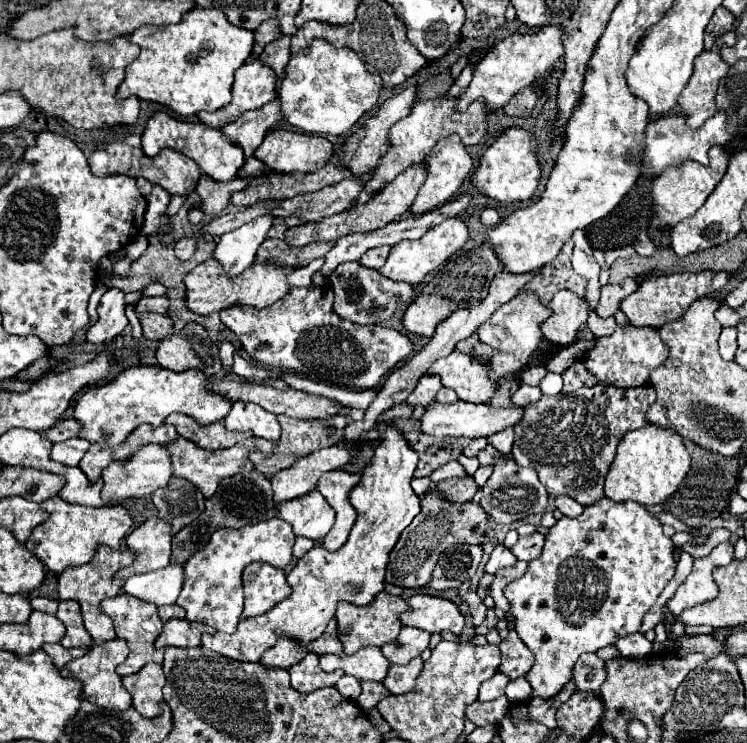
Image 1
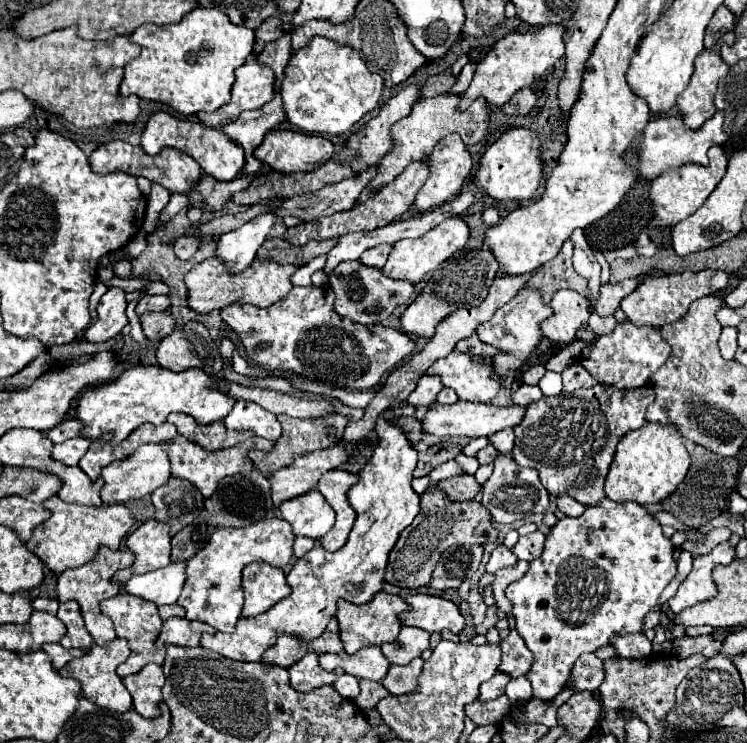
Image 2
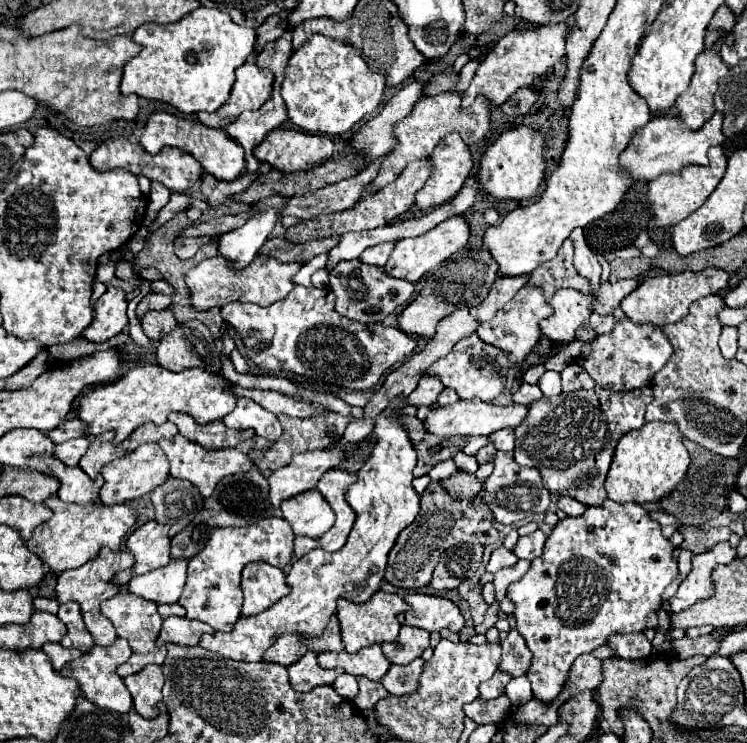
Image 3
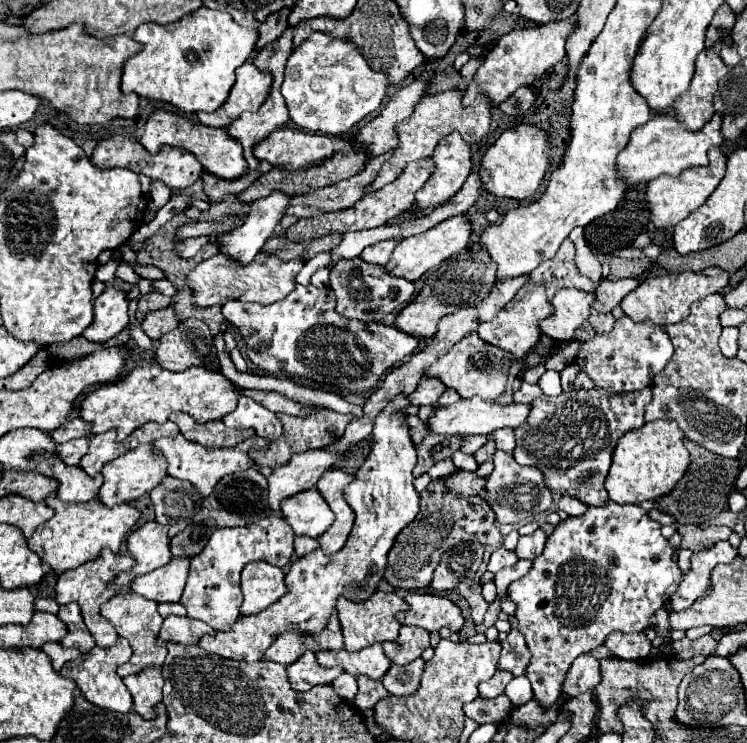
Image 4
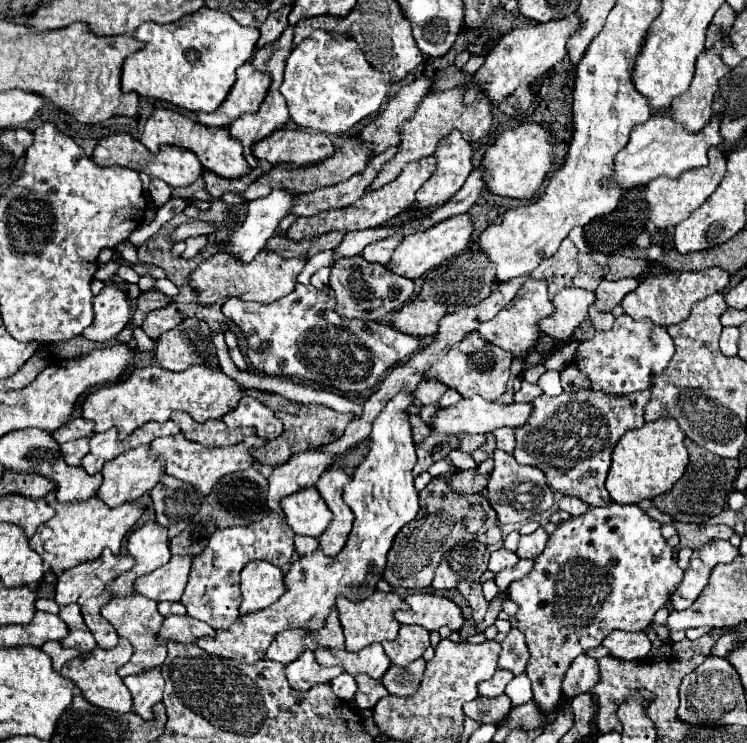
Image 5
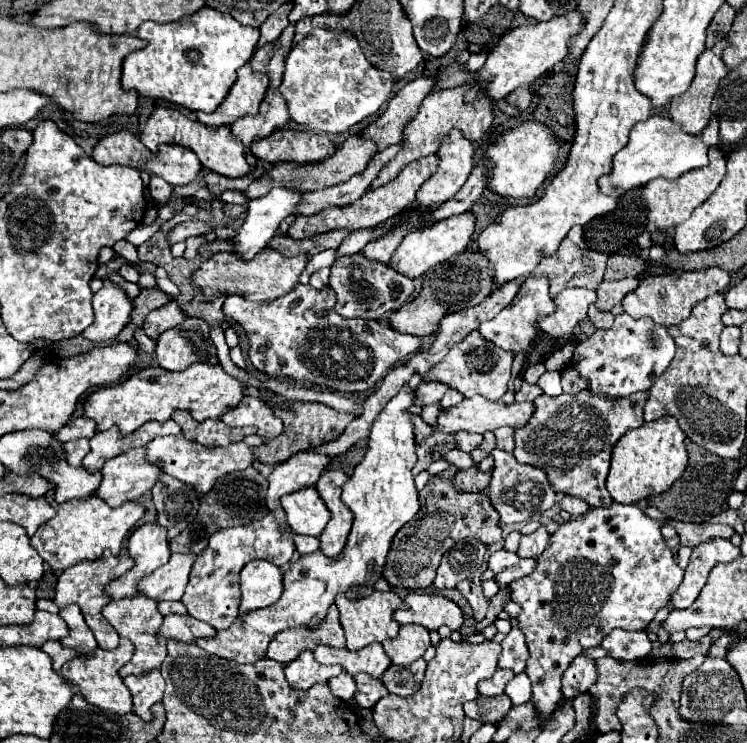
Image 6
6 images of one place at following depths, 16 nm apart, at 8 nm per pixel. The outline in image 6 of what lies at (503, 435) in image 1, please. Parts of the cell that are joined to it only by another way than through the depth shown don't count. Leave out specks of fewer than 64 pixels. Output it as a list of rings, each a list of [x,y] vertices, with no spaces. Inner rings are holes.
[[[498,428],[494,434],[496,434],[496,446],[500,450],[506,450],[506,452],[512,454],[512,450],[514,450],[514,430],[512,428]]]

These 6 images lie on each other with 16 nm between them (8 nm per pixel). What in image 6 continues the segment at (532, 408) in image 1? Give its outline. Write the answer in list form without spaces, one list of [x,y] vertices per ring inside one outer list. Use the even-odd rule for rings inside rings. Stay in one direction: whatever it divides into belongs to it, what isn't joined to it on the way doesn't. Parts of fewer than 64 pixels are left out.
[[[590,392],[538,396],[532,420],[516,430],[514,456],[520,464],[532,464],[548,472],[556,492],[580,496],[590,506],[612,506],[612,496],[606,490],[610,452],[624,432],[644,424],[642,406],[646,392],[636,392],[624,400],[600,400]]]

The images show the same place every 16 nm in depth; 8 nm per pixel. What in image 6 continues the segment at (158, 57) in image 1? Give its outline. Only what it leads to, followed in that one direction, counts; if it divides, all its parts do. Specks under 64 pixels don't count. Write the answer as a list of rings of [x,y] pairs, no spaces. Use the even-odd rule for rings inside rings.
[[[204,6],[202,10],[168,24],[144,22],[138,36],[148,40],[146,48],[128,54],[122,64],[122,86],[158,100],[170,100],[188,110],[214,112],[236,82],[236,70],[244,66],[258,44],[258,28],[242,26],[230,14]]]

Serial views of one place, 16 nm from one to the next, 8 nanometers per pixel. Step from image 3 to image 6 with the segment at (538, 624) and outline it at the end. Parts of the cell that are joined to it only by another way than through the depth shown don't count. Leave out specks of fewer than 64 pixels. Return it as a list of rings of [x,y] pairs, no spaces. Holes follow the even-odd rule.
[[[612,504],[610,508],[590,508],[586,516],[562,524],[552,534],[552,544],[544,556],[538,558],[540,568],[536,572],[510,584],[512,600],[522,606],[518,616],[518,628],[526,636],[526,646],[530,650],[526,674],[532,680],[532,698],[530,702],[536,708],[540,726],[552,714],[560,692],[560,678],[564,668],[584,650],[600,646],[602,638],[608,636],[614,628],[624,630],[644,630],[656,612],[664,606],[670,606],[676,588],[682,582],[684,570],[674,562],[672,550],[664,544],[660,534],[660,522],[648,518],[638,506]]]

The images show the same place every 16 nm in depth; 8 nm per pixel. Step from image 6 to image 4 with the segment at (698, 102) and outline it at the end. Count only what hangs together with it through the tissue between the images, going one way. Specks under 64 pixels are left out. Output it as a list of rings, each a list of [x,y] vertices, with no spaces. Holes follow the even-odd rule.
[[[700,54],[696,60],[696,74],[692,78],[692,84],[688,92],[684,92],[676,102],[674,118],[684,124],[686,130],[698,132],[714,114],[712,98],[718,90],[718,80],[728,72],[730,68],[722,62],[720,54]]]

